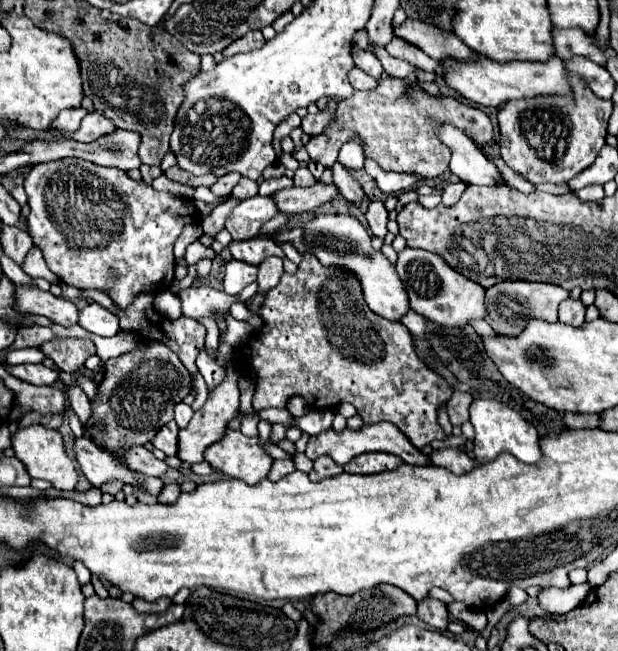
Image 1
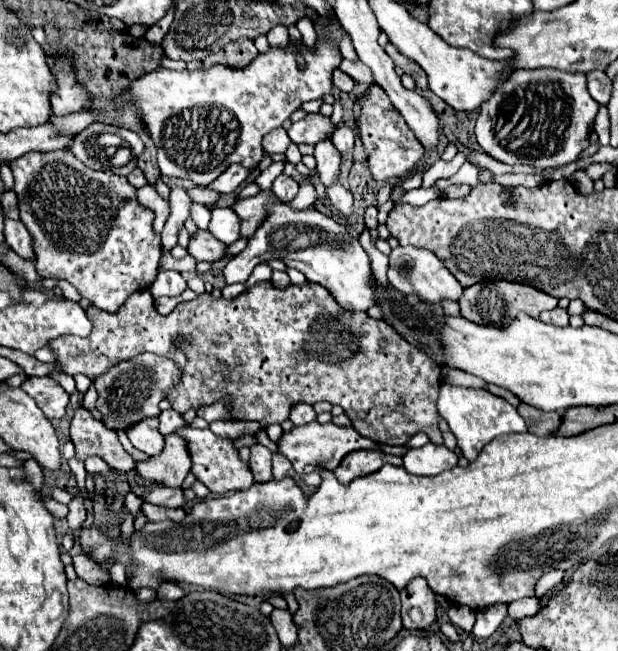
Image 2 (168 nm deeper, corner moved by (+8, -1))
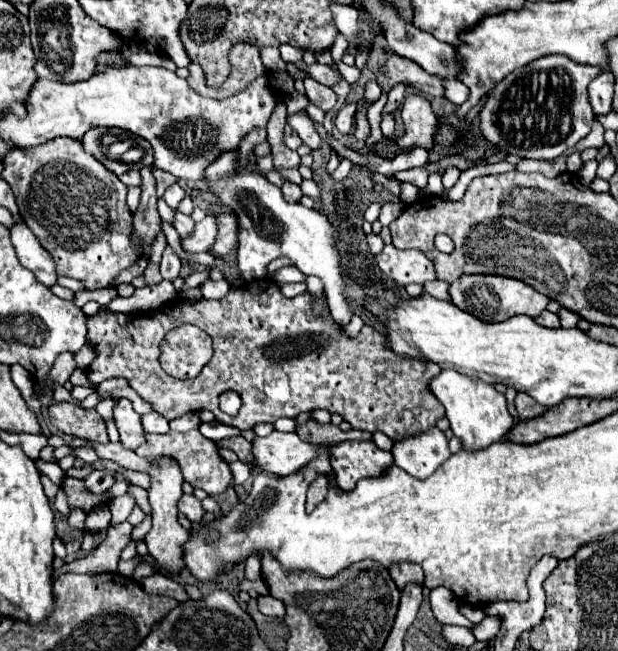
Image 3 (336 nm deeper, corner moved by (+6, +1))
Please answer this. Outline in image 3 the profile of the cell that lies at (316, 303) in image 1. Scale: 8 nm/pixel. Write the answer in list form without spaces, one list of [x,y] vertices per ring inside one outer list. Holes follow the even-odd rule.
[[[268,279],[230,289],[228,295],[218,301],[200,299],[196,303],[188,303],[184,299],[176,299],[156,311],[142,313],[132,319],[130,313],[114,313],[106,307],[100,307],[96,315],[88,317],[88,343],[94,347],[96,357],[86,375],[94,385],[110,377],[128,379],[132,389],[168,419],[176,419],[188,411],[208,409],[220,423],[234,425],[238,429],[254,429],[258,423],[274,423],[280,417],[296,417],[302,411],[326,409],[330,413],[340,413],[354,429],[370,433],[380,431],[392,441],[426,433],[428,429],[436,427],[436,421],[444,417],[444,405],[430,391],[430,381],[440,373],[436,363],[394,353],[386,345],[386,337],[370,325],[364,325],[356,337],[348,337],[344,325],[336,323],[328,311],[324,317],[318,317],[314,315],[312,307],[314,297],[308,291],[288,299],[280,293],[278,285]],[[184,323],[204,329],[214,343],[214,357],[208,365],[204,365],[200,375],[190,381],[172,379],[170,375],[164,375],[162,367],[158,365],[160,341],[170,329]],[[226,389],[234,389],[242,397],[242,409],[236,417],[222,413],[218,407],[218,395]]]

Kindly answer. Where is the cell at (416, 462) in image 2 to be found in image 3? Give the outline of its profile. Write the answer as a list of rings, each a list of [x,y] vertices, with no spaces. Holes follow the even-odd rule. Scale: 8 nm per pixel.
[[[434,427],[426,433],[394,443],[392,455],[394,465],[402,467],[416,479],[428,479],[450,457],[450,451],[444,433]]]

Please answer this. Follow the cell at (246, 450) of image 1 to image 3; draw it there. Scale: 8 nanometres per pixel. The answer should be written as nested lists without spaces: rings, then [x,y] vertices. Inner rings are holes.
[[[168,431],[164,435],[148,435],[146,445],[138,447],[136,451],[142,457],[156,457],[156,455],[168,455],[174,457],[182,469],[184,481],[188,481],[192,487],[204,489],[210,497],[224,493],[232,485],[232,471],[230,465],[218,455],[218,445],[204,437],[200,431],[188,431],[188,433],[176,433]]]

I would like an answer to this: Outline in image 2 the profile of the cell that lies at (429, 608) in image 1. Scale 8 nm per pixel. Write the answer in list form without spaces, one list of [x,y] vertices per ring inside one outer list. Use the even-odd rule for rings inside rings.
[[[412,579],[412,583],[400,591],[400,599],[406,629],[426,629],[436,621],[436,593],[424,579]]]

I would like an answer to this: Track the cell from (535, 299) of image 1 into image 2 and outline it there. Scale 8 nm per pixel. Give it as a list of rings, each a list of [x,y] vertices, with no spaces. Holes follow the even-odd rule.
[[[482,281],[474,283],[464,289],[460,301],[460,313],[472,323],[478,325],[492,325],[492,327],[506,327],[520,311],[528,313],[530,317],[538,317],[542,311],[554,309],[558,305],[558,299],[546,295],[544,291],[532,289],[532,285],[524,283],[512,283],[512,281]]]

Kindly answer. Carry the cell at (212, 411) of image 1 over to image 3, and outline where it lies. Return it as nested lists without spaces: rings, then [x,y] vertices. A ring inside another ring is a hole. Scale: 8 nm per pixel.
[[[106,443],[106,445],[92,445],[92,447],[98,453],[98,457],[112,459],[112,461],[120,463],[126,469],[142,471],[142,473],[150,475],[148,497],[150,497],[150,505],[152,505],[152,529],[148,531],[144,541],[148,545],[148,553],[158,561],[160,567],[170,569],[172,573],[180,571],[184,567],[184,563],[182,563],[182,545],[188,541],[188,531],[178,523],[178,507],[176,507],[178,499],[182,497],[182,483],[184,483],[180,465],[172,457],[158,457],[158,459],[138,457],[134,451],[122,447],[122,443]]]

